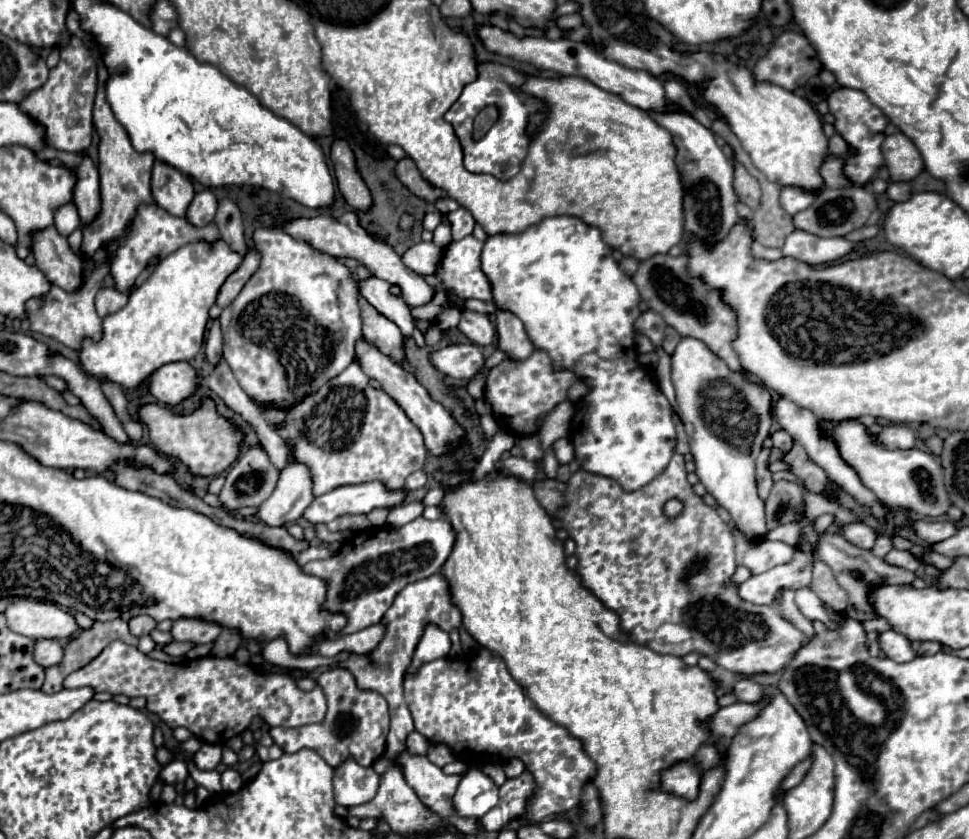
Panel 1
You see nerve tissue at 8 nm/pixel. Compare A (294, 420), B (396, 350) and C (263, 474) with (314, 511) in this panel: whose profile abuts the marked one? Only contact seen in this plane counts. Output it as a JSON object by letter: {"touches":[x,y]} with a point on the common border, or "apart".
{"A":{"touches":[359,484]},"B":"apart","C":"apart"}

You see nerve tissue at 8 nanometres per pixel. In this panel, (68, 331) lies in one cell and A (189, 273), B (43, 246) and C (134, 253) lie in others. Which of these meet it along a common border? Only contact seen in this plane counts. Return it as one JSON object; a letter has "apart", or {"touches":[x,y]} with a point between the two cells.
{"A":{"touches":[93,338]},"B":{"touches":[67,290]},"C":{"touches":[109,262]}}

